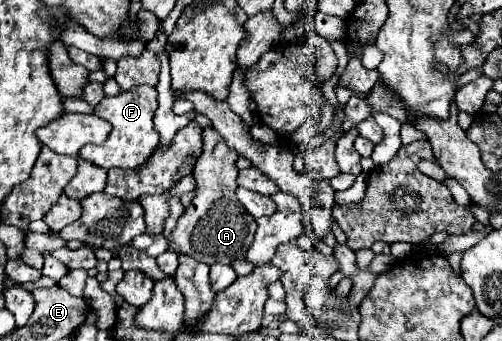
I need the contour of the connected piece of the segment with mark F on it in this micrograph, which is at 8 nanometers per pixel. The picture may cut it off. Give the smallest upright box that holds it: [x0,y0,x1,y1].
[79,85,159,169]

